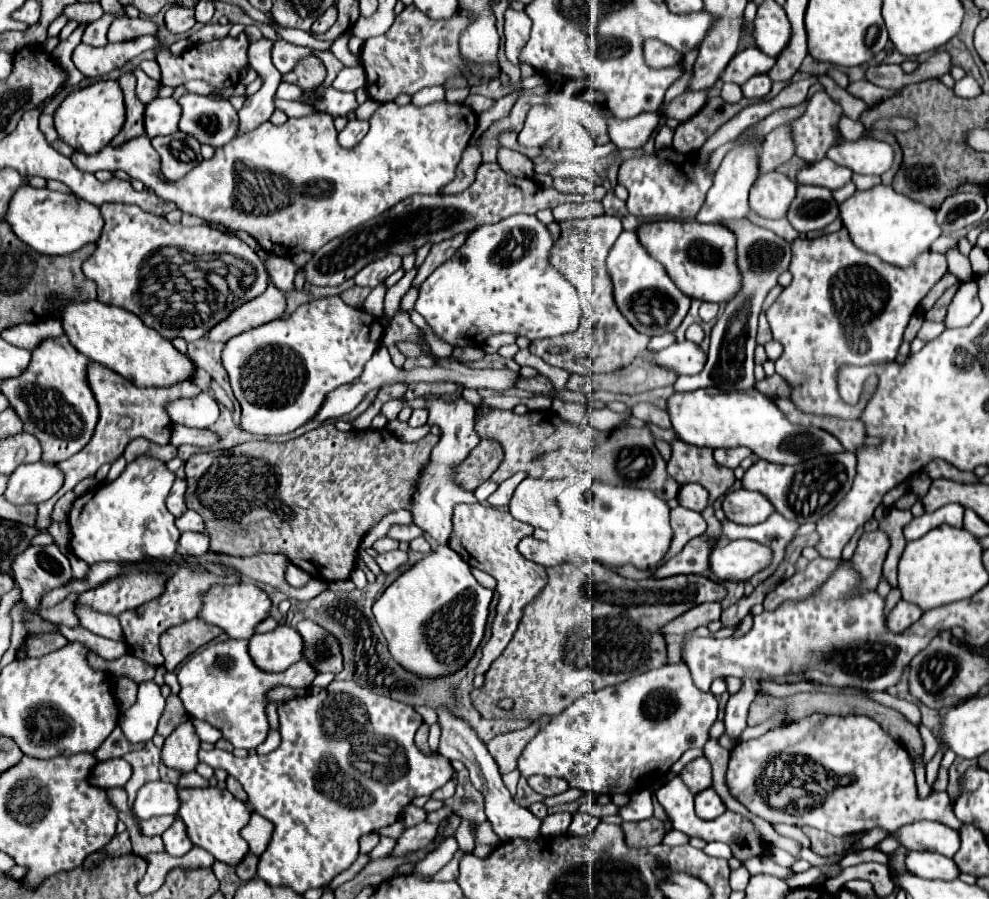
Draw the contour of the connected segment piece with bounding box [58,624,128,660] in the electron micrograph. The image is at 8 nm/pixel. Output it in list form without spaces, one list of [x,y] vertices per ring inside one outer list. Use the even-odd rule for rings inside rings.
[[[58,626],[58,632],[66,638],[66,640],[80,640],[82,644],[90,646],[98,656],[106,658],[106,660],[114,660],[118,656],[124,656],[128,652],[126,644],[124,642],[114,642],[114,640],[108,640],[108,638],[102,638],[102,636],[96,636],[92,632],[88,632],[86,628],[82,626],[76,626],[76,628],[68,628],[68,626]]]

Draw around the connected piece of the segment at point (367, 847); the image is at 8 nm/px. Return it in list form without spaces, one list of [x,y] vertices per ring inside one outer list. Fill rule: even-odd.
[[[370,833],[361,837],[359,841],[359,852],[363,854],[369,853],[379,843],[379,836],[375,833]]]

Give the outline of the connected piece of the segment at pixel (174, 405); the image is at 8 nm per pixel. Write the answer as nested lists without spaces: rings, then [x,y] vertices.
[[[206,392],[196,398],[180,398],[168,402],[166,414],[170,416],[172,424],[182,424],[190,428],[208,428],[220,416],[216,400]]]

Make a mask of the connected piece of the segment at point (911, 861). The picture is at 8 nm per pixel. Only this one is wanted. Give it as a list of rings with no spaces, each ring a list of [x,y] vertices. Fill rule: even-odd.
[[[908,850],[906,868],[916,876],[922,876],[928,880],[954,880],[960,874],[952,858],[930,850],[920,850],[920,852]]]

